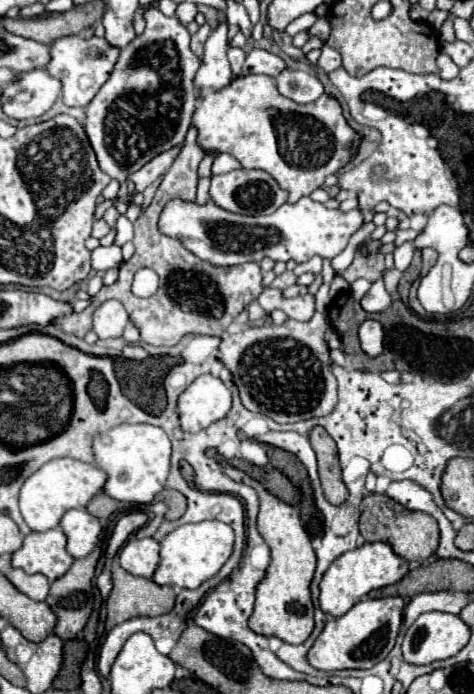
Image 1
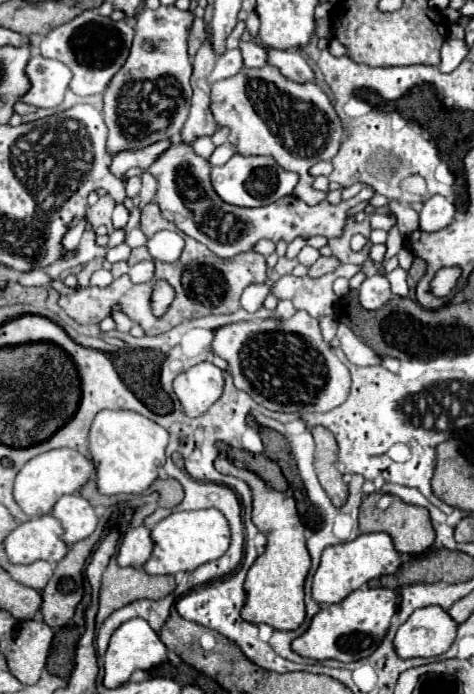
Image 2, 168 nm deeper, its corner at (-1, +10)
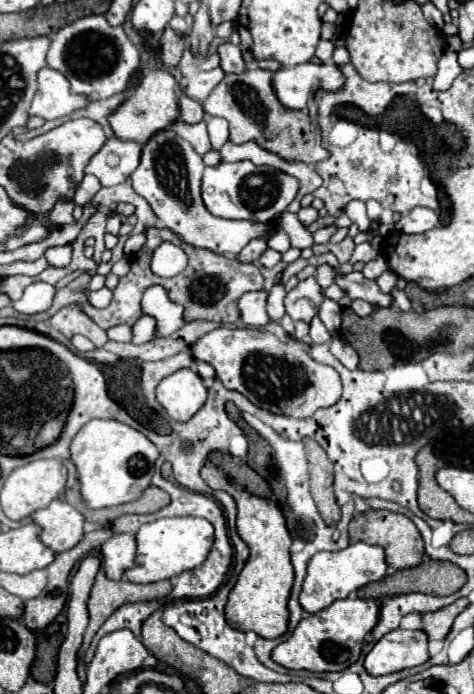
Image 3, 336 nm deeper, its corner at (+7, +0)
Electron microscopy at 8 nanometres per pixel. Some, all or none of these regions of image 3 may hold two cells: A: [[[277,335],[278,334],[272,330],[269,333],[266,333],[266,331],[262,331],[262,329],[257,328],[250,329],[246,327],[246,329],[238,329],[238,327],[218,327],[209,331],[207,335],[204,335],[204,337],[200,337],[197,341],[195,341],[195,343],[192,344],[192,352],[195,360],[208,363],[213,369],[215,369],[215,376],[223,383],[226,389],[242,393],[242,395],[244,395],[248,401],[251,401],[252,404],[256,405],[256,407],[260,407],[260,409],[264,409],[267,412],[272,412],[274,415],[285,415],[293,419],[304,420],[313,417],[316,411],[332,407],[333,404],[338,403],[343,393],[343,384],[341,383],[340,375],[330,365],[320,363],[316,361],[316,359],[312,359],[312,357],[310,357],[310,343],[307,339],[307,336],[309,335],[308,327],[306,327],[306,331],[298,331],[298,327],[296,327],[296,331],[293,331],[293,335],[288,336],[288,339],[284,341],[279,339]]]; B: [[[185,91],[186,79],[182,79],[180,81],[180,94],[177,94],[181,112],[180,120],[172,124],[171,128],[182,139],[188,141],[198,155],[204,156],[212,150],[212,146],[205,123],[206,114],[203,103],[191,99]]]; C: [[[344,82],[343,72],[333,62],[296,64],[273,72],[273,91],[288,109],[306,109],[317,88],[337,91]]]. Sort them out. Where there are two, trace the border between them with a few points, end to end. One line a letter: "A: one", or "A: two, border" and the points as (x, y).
A: one
B: two, border (180, 120), (187, 124), (204, 121)
C: one

